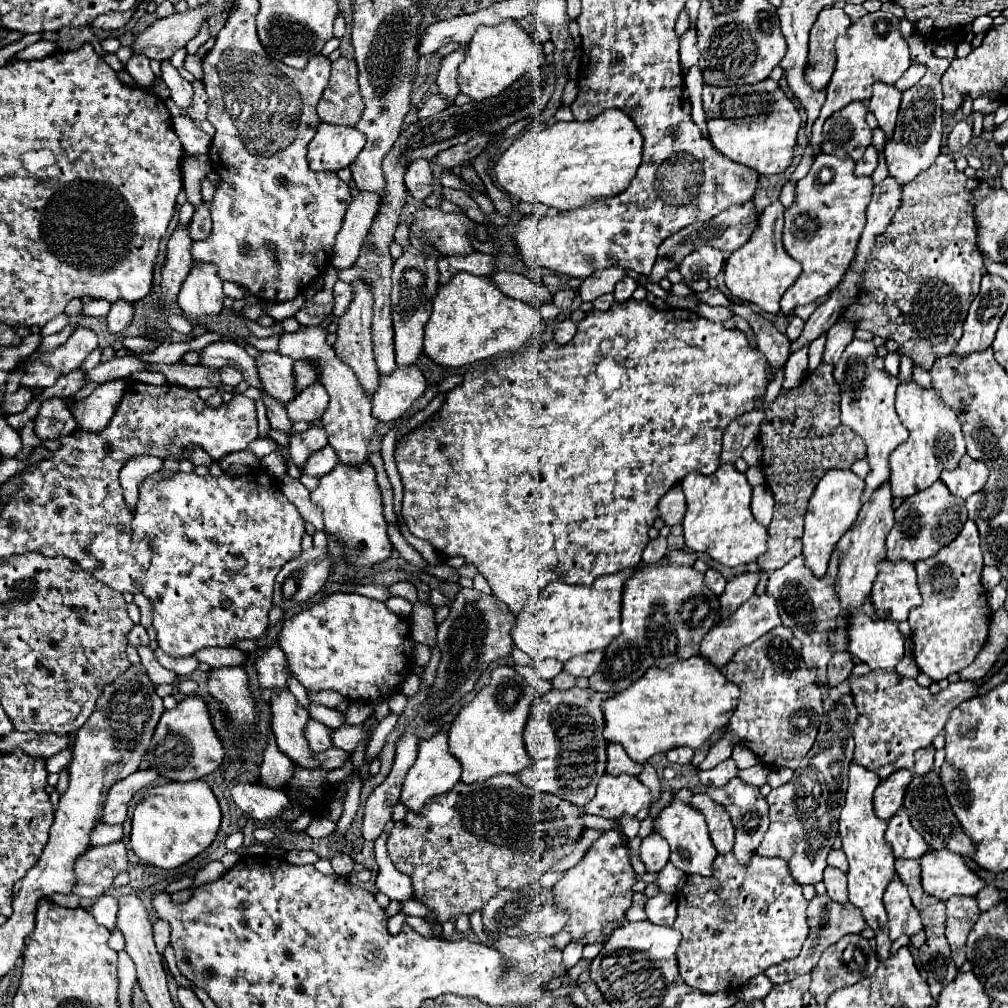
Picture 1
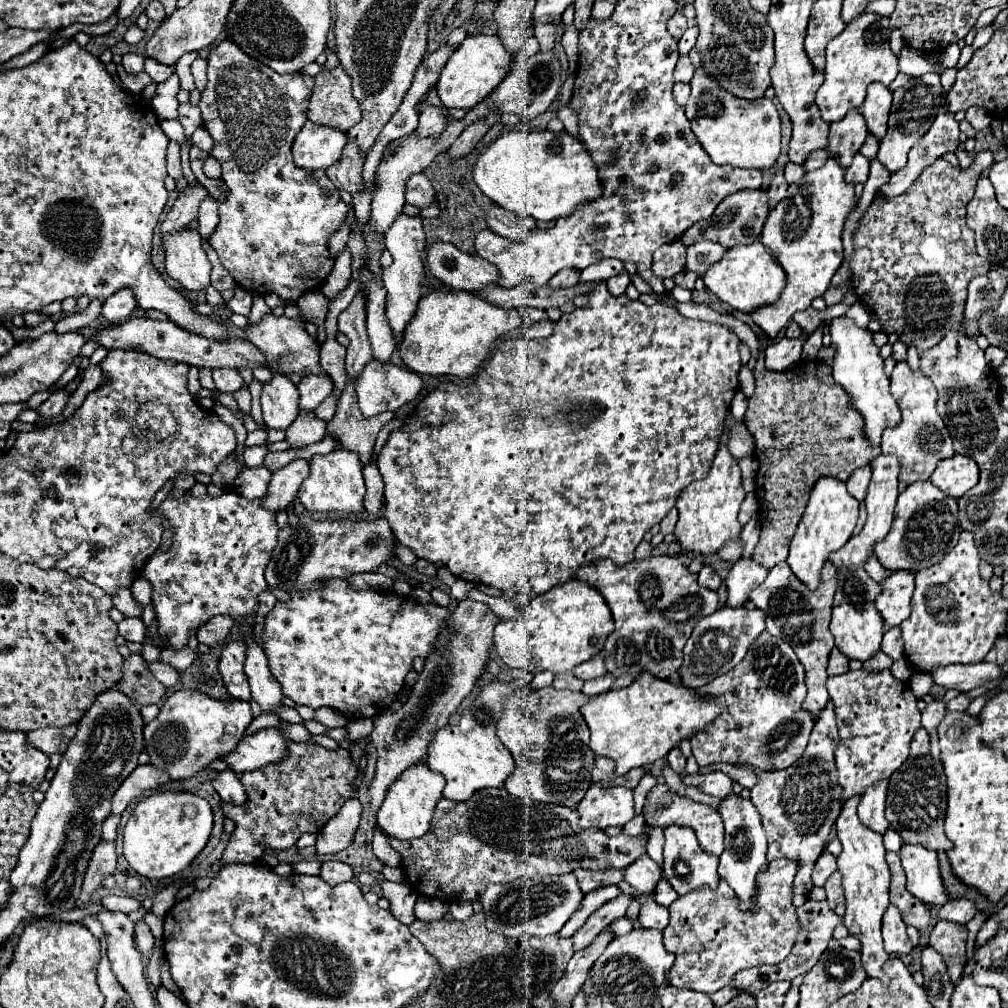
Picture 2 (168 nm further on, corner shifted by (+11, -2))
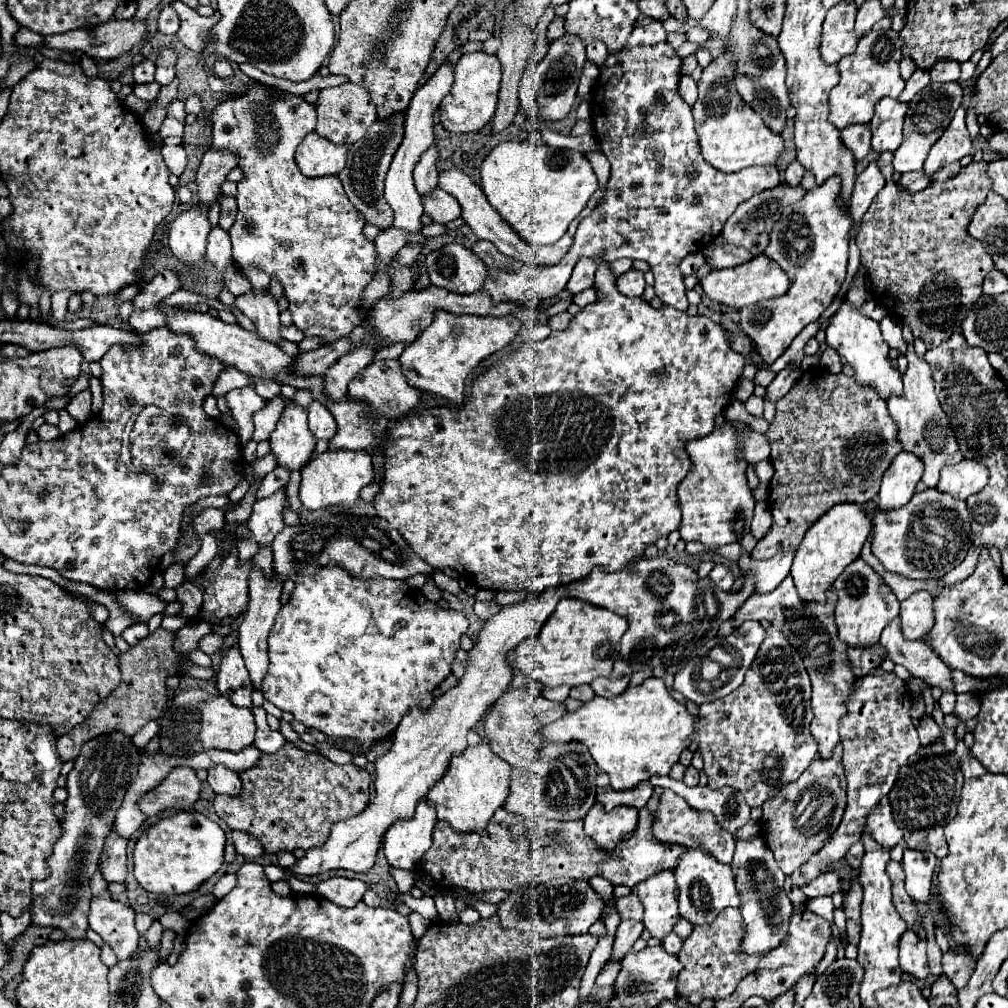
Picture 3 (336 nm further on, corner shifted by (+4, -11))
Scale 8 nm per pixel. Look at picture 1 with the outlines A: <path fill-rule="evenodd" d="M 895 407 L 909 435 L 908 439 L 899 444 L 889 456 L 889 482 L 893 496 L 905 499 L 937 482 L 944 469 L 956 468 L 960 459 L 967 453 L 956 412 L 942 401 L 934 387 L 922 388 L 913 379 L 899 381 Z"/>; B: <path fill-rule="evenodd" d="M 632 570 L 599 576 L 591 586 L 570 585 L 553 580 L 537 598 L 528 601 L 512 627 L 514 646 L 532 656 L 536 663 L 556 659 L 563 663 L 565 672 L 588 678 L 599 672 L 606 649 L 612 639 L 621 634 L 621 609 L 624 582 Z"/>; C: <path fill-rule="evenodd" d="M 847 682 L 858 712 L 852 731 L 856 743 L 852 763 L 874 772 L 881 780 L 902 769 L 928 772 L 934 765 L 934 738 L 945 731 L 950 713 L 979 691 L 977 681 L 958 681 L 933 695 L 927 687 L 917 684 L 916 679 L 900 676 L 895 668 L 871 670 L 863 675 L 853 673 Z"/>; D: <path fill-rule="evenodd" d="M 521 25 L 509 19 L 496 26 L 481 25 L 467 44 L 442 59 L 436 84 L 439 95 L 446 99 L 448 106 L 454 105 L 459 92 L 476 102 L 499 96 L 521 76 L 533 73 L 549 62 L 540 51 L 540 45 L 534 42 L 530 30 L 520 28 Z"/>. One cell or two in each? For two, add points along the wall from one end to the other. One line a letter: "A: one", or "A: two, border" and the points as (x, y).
A: one
B: two, border (604, 651), (587, 651), (574, 655), (563, 663)
C: two, border (932, 745), (929, 744), (921, 747), (914, 753), (912, 771)
D: two, border (467, 44), (463, 58), (457, 66), (456, 82), (460, 91)

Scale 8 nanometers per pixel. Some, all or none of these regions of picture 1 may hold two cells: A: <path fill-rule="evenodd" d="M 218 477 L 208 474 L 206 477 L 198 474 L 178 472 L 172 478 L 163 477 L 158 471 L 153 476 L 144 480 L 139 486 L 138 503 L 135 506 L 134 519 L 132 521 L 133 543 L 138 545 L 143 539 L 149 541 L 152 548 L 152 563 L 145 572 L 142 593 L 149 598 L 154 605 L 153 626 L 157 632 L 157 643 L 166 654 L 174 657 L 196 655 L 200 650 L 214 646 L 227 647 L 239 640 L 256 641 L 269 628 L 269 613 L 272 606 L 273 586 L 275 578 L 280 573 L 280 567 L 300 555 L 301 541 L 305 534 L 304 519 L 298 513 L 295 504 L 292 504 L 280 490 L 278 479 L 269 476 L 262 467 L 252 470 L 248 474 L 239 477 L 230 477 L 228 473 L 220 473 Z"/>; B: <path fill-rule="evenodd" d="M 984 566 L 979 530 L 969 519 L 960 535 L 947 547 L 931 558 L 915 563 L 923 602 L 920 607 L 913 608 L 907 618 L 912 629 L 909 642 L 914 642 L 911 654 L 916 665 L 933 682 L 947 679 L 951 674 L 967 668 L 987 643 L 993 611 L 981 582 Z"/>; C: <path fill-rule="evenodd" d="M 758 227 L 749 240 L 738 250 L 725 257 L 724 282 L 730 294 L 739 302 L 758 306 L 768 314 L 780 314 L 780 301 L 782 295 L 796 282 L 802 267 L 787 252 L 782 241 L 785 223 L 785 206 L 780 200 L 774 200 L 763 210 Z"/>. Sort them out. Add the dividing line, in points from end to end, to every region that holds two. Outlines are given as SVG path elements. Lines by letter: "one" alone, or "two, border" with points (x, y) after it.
A: one
B: one
C: one

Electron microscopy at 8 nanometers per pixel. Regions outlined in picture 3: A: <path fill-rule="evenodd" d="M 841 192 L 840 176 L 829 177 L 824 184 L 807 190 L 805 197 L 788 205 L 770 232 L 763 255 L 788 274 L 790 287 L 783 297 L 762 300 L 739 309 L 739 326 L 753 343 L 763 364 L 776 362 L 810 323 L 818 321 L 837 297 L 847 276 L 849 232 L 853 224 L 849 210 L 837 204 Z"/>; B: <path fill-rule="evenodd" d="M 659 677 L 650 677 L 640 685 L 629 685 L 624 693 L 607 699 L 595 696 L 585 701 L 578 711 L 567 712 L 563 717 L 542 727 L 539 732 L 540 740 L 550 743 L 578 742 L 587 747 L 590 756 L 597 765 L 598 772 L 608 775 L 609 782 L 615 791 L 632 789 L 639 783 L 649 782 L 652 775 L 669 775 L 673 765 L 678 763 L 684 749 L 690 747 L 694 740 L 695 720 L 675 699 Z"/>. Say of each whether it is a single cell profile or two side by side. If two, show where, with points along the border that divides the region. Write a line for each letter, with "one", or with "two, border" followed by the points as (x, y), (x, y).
A: one
B: one

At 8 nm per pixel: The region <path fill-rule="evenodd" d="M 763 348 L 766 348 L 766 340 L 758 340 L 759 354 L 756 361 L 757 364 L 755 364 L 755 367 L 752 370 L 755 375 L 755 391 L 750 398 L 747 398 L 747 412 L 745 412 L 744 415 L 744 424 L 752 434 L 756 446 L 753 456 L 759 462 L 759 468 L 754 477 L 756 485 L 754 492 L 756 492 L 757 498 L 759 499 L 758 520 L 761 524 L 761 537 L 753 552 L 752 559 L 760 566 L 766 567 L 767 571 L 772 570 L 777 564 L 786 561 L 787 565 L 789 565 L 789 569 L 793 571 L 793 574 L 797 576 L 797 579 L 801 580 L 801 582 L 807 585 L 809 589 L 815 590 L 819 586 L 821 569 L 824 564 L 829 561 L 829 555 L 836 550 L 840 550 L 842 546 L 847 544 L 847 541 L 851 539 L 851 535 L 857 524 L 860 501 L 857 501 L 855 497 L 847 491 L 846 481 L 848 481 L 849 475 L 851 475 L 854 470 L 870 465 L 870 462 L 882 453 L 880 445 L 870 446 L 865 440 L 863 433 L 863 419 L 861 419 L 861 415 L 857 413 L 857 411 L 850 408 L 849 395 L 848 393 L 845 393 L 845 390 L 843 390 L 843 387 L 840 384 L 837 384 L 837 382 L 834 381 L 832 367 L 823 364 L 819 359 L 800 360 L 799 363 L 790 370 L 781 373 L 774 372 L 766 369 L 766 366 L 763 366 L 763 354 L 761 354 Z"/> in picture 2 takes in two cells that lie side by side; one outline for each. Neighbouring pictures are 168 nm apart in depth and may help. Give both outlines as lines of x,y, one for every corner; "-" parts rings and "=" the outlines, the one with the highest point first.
758,340
759,354
757,364
752,370
755,375
755,391
747,398
744,424
753,436
756,446
753,456
759,462
754,477
754,492
759,499
758,520
761,524
761,537
752,559
770,571
787,560
791,539
797,531
809,500
809,493
816,482
821,477
848,481
854,470
870,465
870,462
882,453
880,445
870,446
865,440
863,419
857,411
850,408
849,395
834,381
832,367
823,364
819,359
800,360
790,370
774,372
763,366
763,348
766,348
766,340
=
821,477
809,493
797,531
791,539
786,560
789,569
811,590
818,588
821,569
829,561
829,555
840,550
851,539
859,516
860,501
847,491
846,481
832,477

